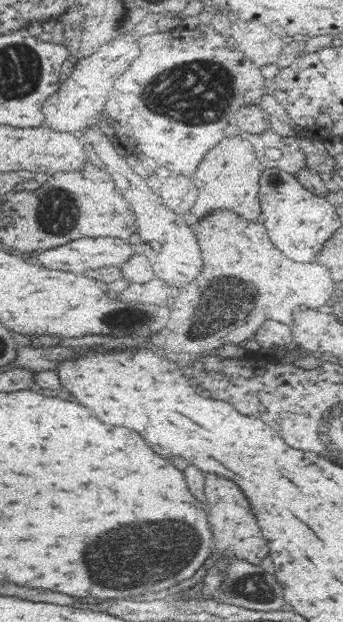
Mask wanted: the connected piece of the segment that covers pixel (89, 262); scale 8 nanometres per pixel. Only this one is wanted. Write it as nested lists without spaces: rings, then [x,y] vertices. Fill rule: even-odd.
[[[114,237],[81,238],[60,248],[28,254],[50,270],[82,272],[90,268],[117,266],[134,254],[132,240]]]

